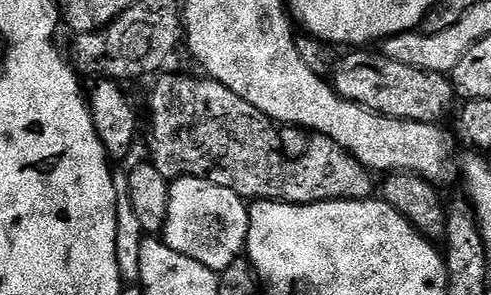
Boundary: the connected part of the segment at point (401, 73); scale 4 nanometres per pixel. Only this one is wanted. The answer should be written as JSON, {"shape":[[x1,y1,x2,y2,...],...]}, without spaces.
{"shape":[[353,50,348,53,345,59,343,56,335,64,334,76,336,75,336,79,334,78,334,86,342,98,346,101,354,101,374,113,385,115,391,119,409,119,419,123,434,124,444,121,440,119,447,117,448,110,452,107,452,102,457,102,458,99,455,89,452,88,452,80,448,75,439,75,438,73,430,73,422,69,414,69,414,65,398,65,398,61,390,61,390,57,386,57,382,53,371,55,368,51,371,50]]}

